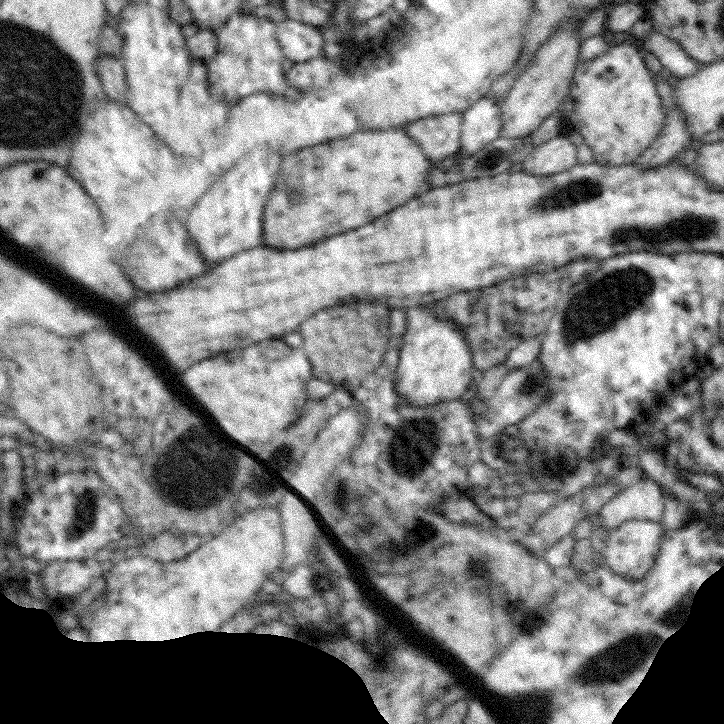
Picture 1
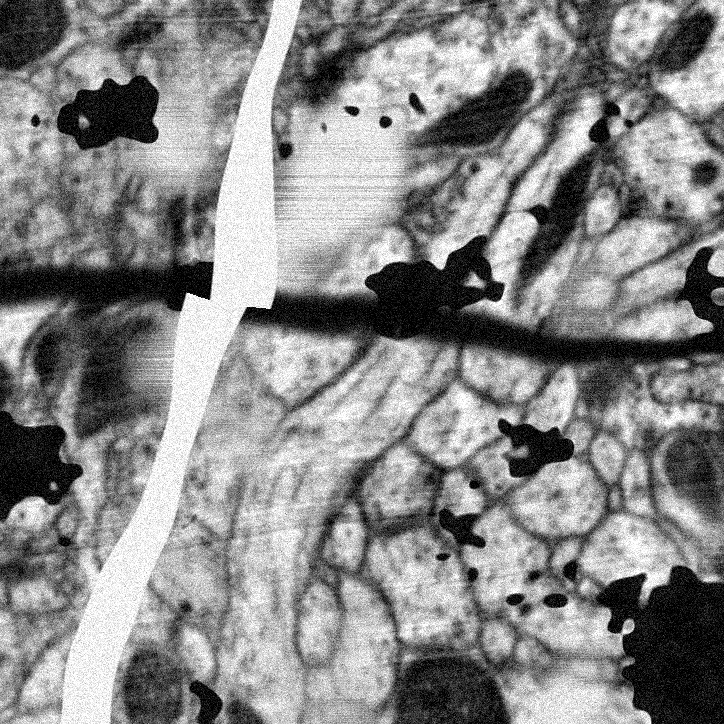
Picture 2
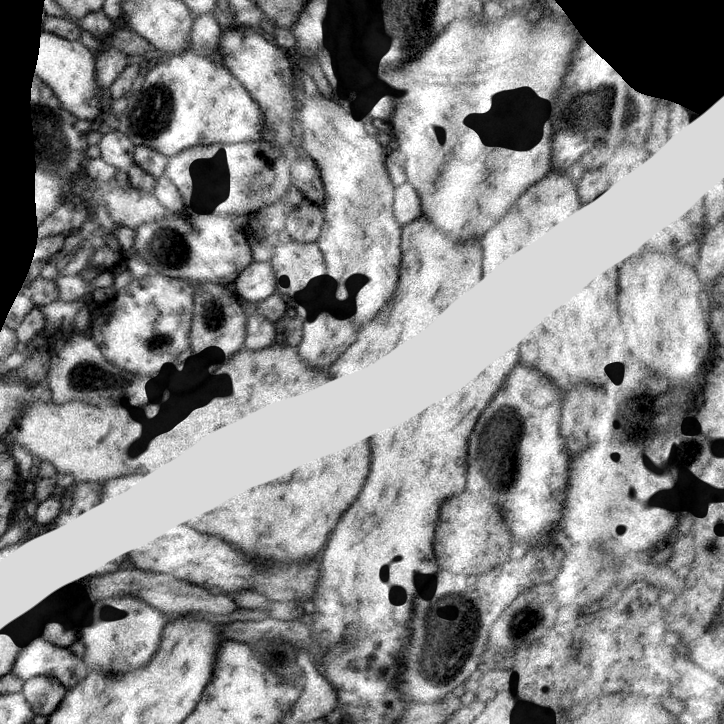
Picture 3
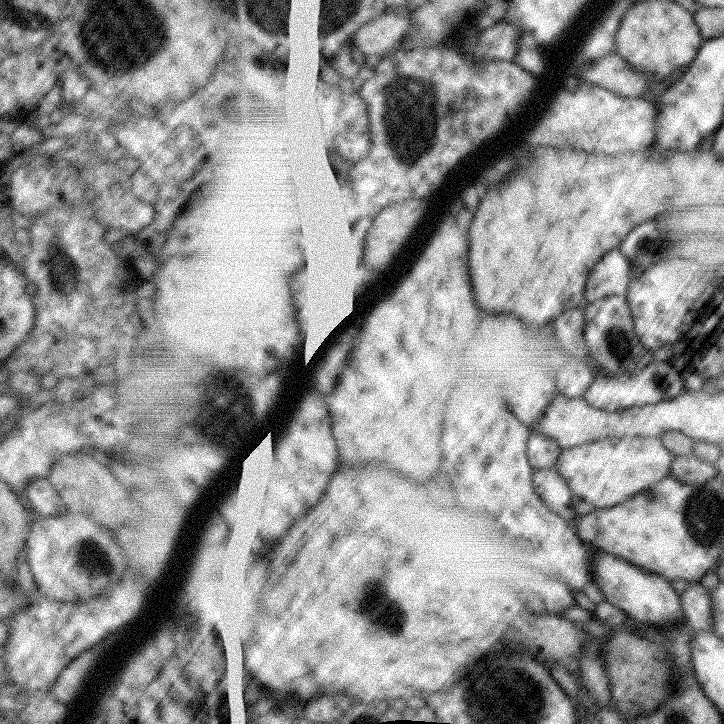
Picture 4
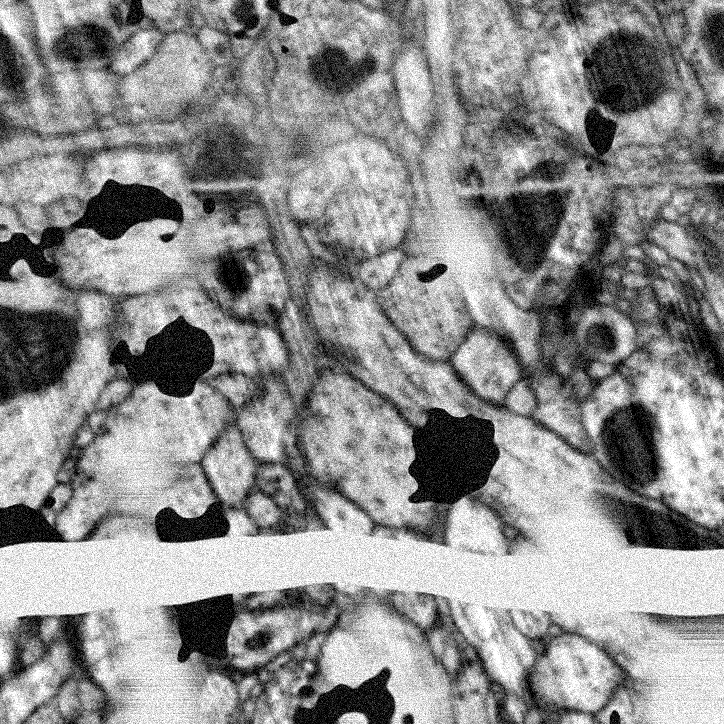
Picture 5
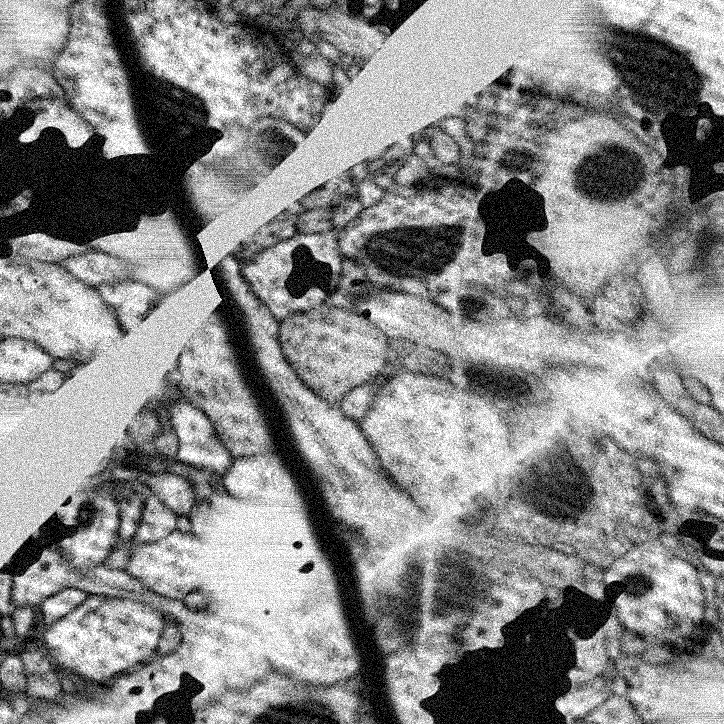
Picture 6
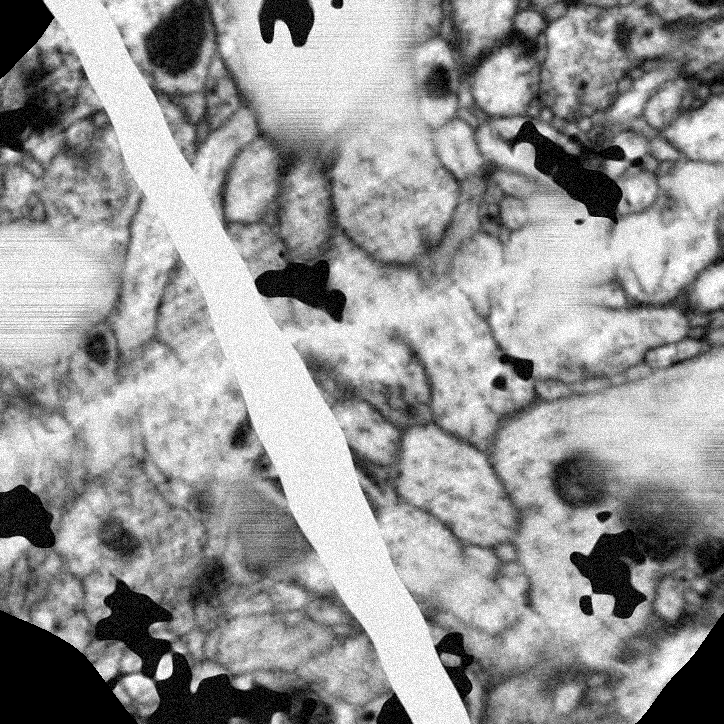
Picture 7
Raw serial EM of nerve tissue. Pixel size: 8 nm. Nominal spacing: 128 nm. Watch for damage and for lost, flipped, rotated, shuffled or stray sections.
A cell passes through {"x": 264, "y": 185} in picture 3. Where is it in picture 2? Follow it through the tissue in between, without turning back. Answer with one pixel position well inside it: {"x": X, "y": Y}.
{"x": 564, "y": 498}

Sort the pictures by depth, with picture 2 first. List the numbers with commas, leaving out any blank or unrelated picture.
2, 1, 6, 5, 7, 4, 3

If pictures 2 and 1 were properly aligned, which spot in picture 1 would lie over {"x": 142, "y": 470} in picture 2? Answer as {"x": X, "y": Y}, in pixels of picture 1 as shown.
{"x": 127, "y": 412}

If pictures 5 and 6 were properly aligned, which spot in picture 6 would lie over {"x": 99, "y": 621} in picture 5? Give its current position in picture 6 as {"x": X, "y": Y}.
{"x": 111, "y": 656}

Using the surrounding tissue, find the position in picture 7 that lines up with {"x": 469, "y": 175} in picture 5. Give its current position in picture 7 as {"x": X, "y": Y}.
{"x": 89, "y": 379}

